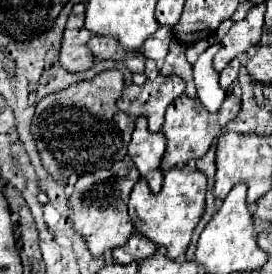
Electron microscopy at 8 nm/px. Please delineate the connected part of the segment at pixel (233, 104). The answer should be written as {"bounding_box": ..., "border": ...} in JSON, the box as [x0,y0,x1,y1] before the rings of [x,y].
{"bounding_box":[161,94,241,172],"border":[[[185,94],[179,100],[171,102],[171,106],[167,108],[167,114],[165,114],[165,124],[161,128],[161,134],[167,140],[167,148],[165,148],[165,154],[161,160],[161,170],[167,172],[169,168],[185,166],[189,160],[197,160],[197,158],[205,156],[209,146],[217,138],[217,134],[223,132],[223,128],[237,116],[239,110],[241,110],[241,100],[233,94],[225,96],[223,106],[215,114],[207,114],[207,110],[203,110],[203,106],[199,106],[197,98],[187,98]]]}

